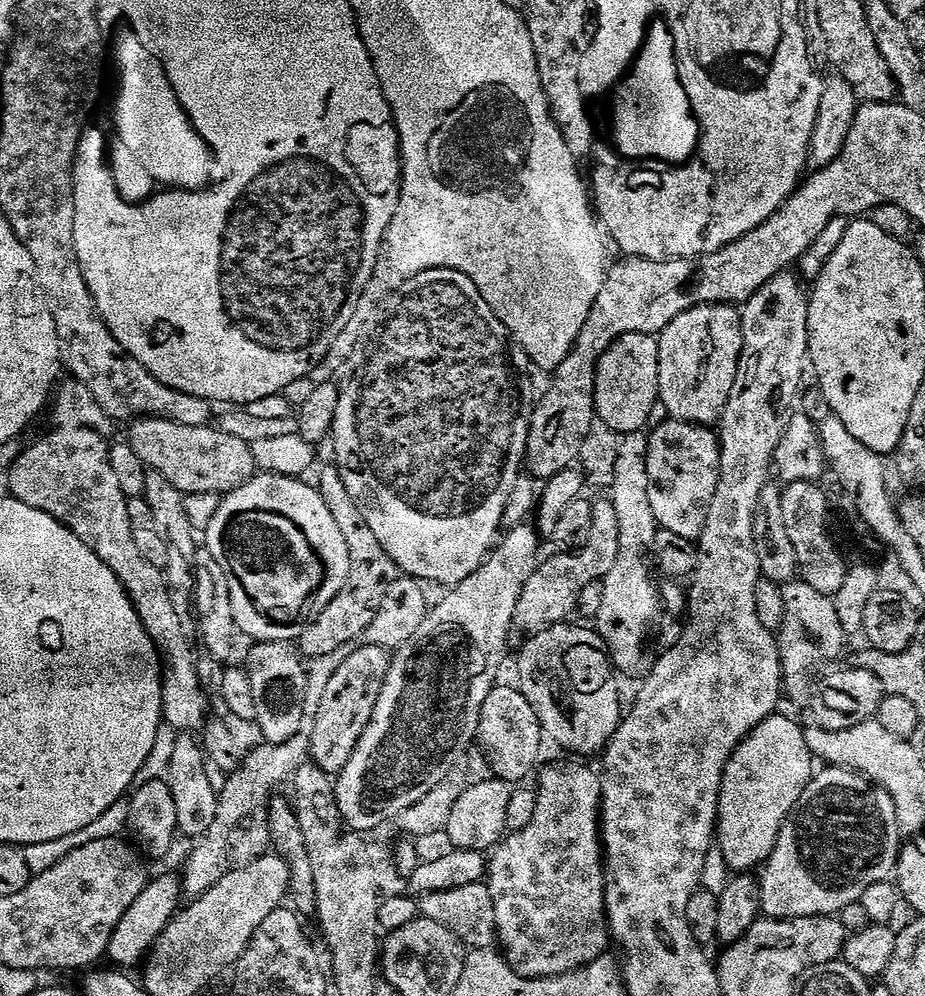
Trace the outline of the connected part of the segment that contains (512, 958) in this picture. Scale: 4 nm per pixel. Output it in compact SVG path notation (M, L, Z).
M564 764L561 768L544 768L540 772L540 789L536 792L536 805L532 808L532 817L521 832L496 845L487 861L486 883L492 899L493 918L496 920L496 940L498 948L504 951L502 960L523 980L550 979L552 976L576 972L609 951L610 933L604 907L604 862L602 859L602 834L600 831L600 777L594 771L580 764Z

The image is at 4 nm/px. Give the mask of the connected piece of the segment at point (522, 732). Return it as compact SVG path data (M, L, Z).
M500 686L493 687L486 702L480 707L480 720L476 723L474 735L480 739L480 748L492 767L491 775L509 786L515 786L519 780L527 778L528 771L536 760L536 751L539 750L540 744L542 745L531 706L519 691L512 689L511 692L510 689Z

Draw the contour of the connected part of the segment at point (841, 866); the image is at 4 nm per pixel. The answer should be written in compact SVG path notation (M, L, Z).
M825 767L825 772L817 771L809 783L802 790L799 802L793 807L791 813L785 818L784 824L781 826L780 833L777 836L776 844L773 846L772 854L763 865L764 885L761 886L758 903L761 913L768 918L779 918L781 920L797 920L800 917L814 916L834 916L838 911L850 907L852 904L857 905L863 896L863 892L868 887L885 881L894 870L894 861L899 859L899 847L897 845L890 846L888 842L888 834L886 832L888 824L884 821L884 812L880 809L880 800L878 797L872 797L873 785L869 783L863 775L854 771L849 771L846 767Z

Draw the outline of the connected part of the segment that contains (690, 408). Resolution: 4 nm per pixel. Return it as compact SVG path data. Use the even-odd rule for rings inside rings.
M707 304L678 314L656 344L656 390L673 421L715 425L734 389L743 349L741 313L730 304Z

